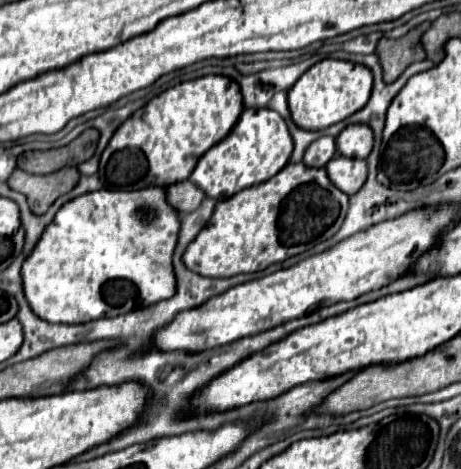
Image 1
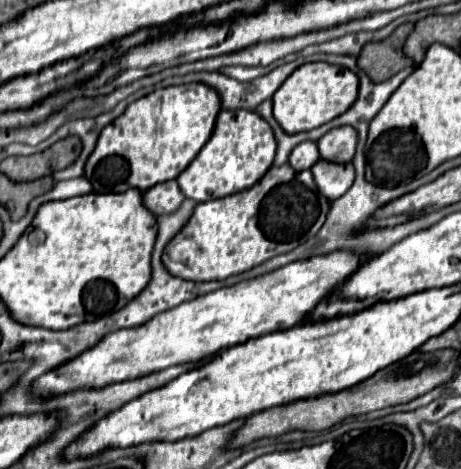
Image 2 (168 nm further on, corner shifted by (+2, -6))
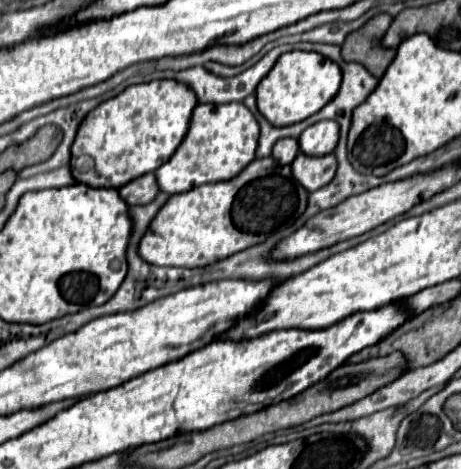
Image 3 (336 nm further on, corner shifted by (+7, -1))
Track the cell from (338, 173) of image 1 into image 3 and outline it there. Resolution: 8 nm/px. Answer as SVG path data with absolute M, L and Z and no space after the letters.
M298 153L290 167L292 167L294 179L306 191L316 191L332 181L332 177L336 173L336 157L334 155L310 157L310 155Z

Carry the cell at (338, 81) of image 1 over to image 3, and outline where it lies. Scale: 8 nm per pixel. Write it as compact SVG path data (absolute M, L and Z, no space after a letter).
M288 51L280 55L272 71L258 83L256 105L270 125L274 127L292 125L320 111L324 103L328 103L338 93L340 81L342 81L342 71L334 61L322 57L320 53Z

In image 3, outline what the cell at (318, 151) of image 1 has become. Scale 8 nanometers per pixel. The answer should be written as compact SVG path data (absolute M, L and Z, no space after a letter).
M284 137L284 139L278 139L274 149L272 149L272 155L276 159L276 163L280 165L290 165L292 159L298 155L298 141L292 139L292 137Z

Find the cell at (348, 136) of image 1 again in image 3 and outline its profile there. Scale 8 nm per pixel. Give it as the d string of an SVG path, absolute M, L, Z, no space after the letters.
M318 121L302 131L298 137L298 147L306 155L328 155L338 143L338 123L336 121Z

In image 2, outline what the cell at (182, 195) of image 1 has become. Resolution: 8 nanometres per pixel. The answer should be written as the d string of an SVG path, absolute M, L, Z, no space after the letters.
M169 180L165 184L157 184L157 186L149 188L149 190L145 190L143 198L145 198L145 206L155 216L163 216L163 214L175 212L183 204L185 194L179 190L175 180Z

